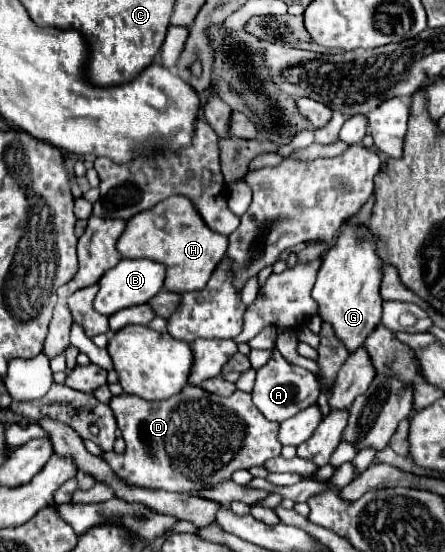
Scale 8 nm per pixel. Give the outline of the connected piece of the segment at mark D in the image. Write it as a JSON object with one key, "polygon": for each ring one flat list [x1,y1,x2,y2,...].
{"polygon":[[190,384,180,394,168,400,146,402,138,396,120,394,110,400,110,408,116,416,118,428,122,430,122,438,126,440,126,452,124,454,115,454,114,451,104,452,101,458,104,462,108,462,108,466,112,466,116,478,124,478,124,482,132,486,196,494,200,490,218,486,220,482,228,482,232,472,240,468,262,466,266,460,280,456,282,450,278,442,280,424,268,422,268,418,264,418,264,414,260,414,260,410,254,406,252,396,240,390,224,398,208,394,200,386]]}

